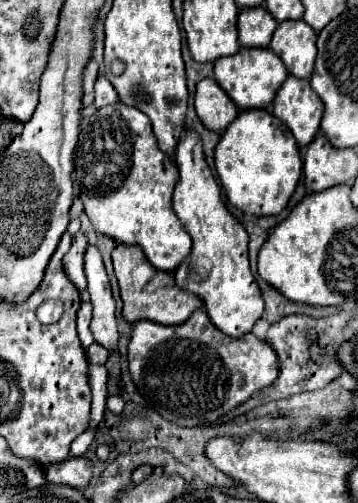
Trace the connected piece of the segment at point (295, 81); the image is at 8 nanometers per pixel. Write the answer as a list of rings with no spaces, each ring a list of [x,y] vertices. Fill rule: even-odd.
[[[290,74],[272,106],[272,114],[292,130],[300,148],[308,146],[316,138],[324,104],[306,78],[302,80]]]

